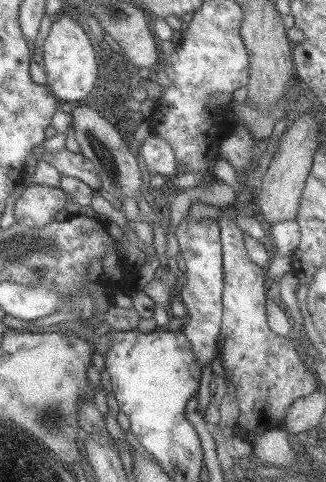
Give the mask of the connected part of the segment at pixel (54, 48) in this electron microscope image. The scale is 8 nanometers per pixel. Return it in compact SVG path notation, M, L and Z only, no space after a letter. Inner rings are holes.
M55 16L49 27L48 35L43 41L43 71L45 72L45 85L57 99L70 104L77 104L83 100L96 83L96 59L94 49L80 25L70 16Z

